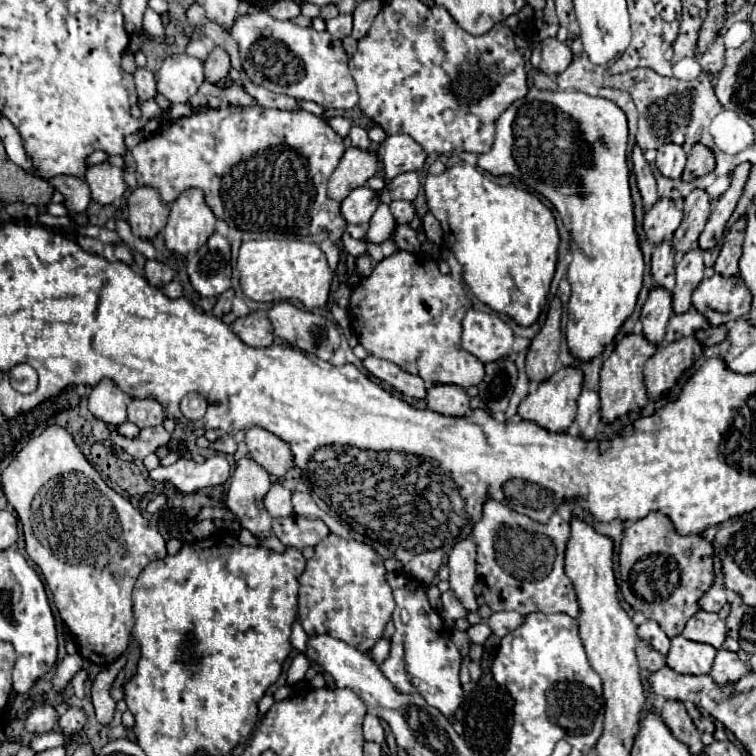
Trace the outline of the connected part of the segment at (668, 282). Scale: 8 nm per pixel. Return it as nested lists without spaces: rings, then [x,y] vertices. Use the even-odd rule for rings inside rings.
[[[665,241],[665,243],[655,245],[653,257],[651,257],[651,277],[653,277],[655,287],[667,289],[667,291],[673,289],[675,285],[673,263],[675,263],[675,253],[671,249],[671,243]]]

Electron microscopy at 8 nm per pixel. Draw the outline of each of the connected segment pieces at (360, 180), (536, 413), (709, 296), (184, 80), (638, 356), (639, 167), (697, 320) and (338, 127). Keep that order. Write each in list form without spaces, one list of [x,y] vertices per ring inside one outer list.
[[[349,147],[341,157],[335,173],[329,181],[329,197],[335,201],[343,201],[353,189],[363,187],[369,177],[377,173],[379,157],[375,151],[365,151],[359,147]]]
[[[563,367],[551,379],[541,383],[535,393],[527,395],[527,399],[519,405],[517,415],[525,421],[537,423],[539,427],[547,429],[549,433],[565,433],[575,419],[575,411],[577,411],[575,399],[581,393],[581,381],[583,381],[581,371],[577,371],[575,367]]]
[[[717,273],[711,279],[703,279],[699,287],[693,293],[693,307],[707,319],[711,327],[725,325],[729,321],[735,321],[739,317],[745,317],[751,307],[751,293],[745,287],[743,279],[739,275],[735,277],[719,277]]]
[[[171,55],[163,61],[157,73],[157,89],[171,103],[185,103],[197,93],[205,81],[203,61],[191,55]]]
[[[627,335],[623,337],[617,345],[611,357],[603,363],[601,369],[601,421],[605,425],[615,423],[617,419],[631,415],[631,413],[641,413],[641,409],[647,405],[647,393],[643,385],[643,365],[645,361],[655,353],[657,349],[643,339],[643,335]]]
[[[635,145],[633,149],[633,155],[631,155],[631,161],[633,161],[633,175],[635,175],[635,183],[637,183],[637,189],[641,193],[641,199],[643,199],[643,211],[647,213],[655,203],[657,203],[657,187],[655,187],[655,177],[653,177],[653,171],[651,171],[651,165],[645,161],[643,157],[643,151]]]
[[[693,307],[683,315],[673,315],[669,325],[667,325],[665,343],[673,343],[673,341],[679,341],[683,337],[693,337],[705,325],[707,325],[705,319],[699,317],[699,313]]]
[[[333,117],[333,119],[327,119],[327,123],[341,135],[341,137],[347,137],[349,129],[351,129],[351,121],[345,119],[345,117]]]

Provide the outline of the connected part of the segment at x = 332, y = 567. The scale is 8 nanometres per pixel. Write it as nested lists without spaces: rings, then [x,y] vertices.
[[[329,533],[321,543],[315,545],[315,555],[307,561],[307,567],[299,579],[299,621],[309,637],[331,635],[365,653],[383,637],[393,609],[395,599],[387,583],[387,569],[383,565],[383,557],[373,545],[365,541],[343,539],[333,533]]]

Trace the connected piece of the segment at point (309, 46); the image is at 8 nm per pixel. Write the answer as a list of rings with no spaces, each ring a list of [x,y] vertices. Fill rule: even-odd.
[[[257,11],[253,15],[243,15],[233,25],[233,39],[239,43],[241,51],[241,63],[245,73],[255,81],[257,85],[263,85],[271,89],[273,93],[283,93],[295,99],[315,101],[323,109],[353,109],[359,103],[355,81],[347,67],[347,53],[339,39],[331,37],[327,31],[317,33],[313,27],[297,27],[291,21],[279,21],[271,17],[267,11]]]

